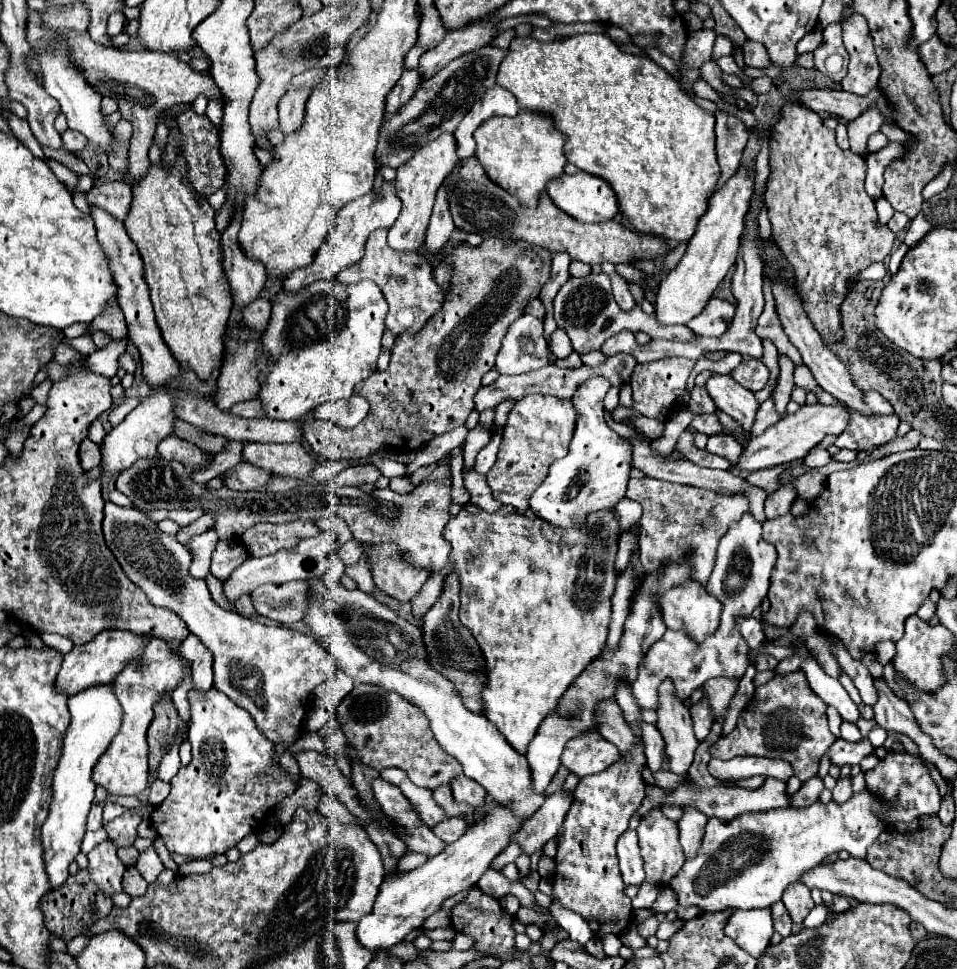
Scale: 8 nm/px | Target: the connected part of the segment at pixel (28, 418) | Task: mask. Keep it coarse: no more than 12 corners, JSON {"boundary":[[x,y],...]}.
{"boundary":[[46,405],[19,420],[16,431],[6,437],[12,455],[22,453],[22,443],[45,412]]}

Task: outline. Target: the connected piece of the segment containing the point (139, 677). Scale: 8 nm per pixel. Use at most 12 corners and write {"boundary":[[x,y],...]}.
{"boundary":[[162,639],[116,679],[122,729],[92,771],[112,795],[148,787],[154,703],[182,681]]}

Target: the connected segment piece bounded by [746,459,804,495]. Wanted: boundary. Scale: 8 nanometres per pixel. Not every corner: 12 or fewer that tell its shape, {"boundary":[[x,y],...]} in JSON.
{"boundary":[[804,459],[792,463],[760,469],[748,473],[750,485],[766,489],[766,495],[774,493],[780,485],[780,473],[786,467],[802,464]]}

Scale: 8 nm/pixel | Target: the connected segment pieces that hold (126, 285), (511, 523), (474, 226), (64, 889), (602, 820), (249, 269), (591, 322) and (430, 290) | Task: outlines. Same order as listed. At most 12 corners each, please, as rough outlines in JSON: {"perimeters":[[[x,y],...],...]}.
{"perimeters":[[[90,205],[144,381],[178,373],[154,321],[140,253],[122,221]],[[504,505],[444,537],[486,659],[482,715],[524,755],[604,649],[610,509]],[[476,157],[448,181],[454,225],[588,265],[668,253],[618,221],[526,209]],[[88,869],[42,899],[44,925],[64,943],[108,917],[112,899]],[[630,685],[618,707],[638,737],[574,789],[554,895],[594,935],[622,933],[616,841],[646,787]],[[242,211],[222,233],[232,309],[260,297],[264,265],[238,247]],[[604,273],[570,277],[554,317],[576,353],[624,329],[652,339],[694,339],[686,325],[658,325],[638,305],[622,311]],[[370,233],[362,261],[338,281],[374,281],[390,305],[386,327],[418,333],[444,291],[422,253]]]}

